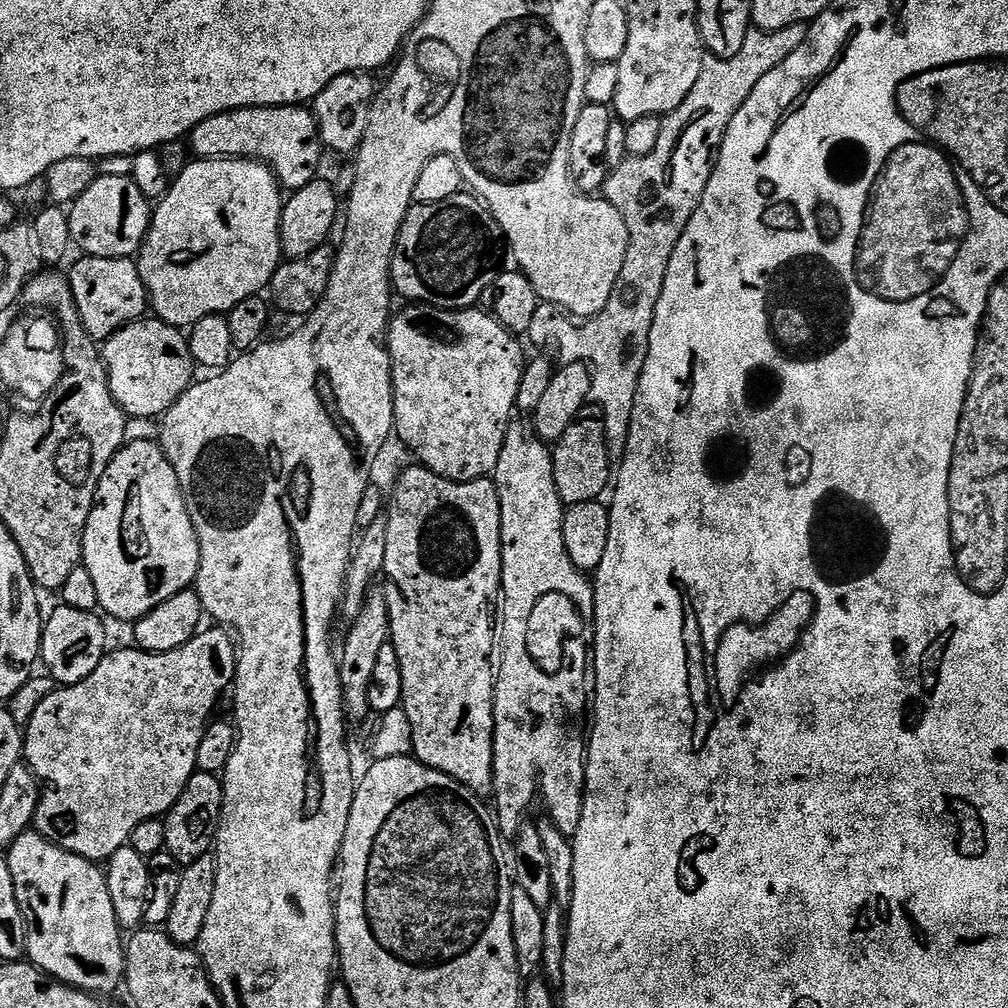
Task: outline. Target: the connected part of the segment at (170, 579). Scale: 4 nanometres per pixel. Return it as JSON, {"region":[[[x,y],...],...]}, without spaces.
{"region":[[[150,440],[134,442],[133,444],[125,443],[124,447],[116,453],[116,457],[110,462],[106,474],[102,474],[100,485],[96,491],[96,501],[90,510],[90,518],[88,519],[86,530],[84,531],[84,558],[82,565],[90,572],[90,577],[94,580],[99,607],[103,610],[105,608],[116,620],[129,620],[129,622],[138,621],[150,610],[154,610],[154,606],[166,602],[166,598],[170,598],[174,594],[193,587],[196,575],[198,574],[198,566],[200,565],[200,543],[198,542],[198,534],[196,533],[194,522],[188,513],[188,507],[184,501],[184,491],[182,491],[180,483],[178,482],[178,474],[170,466],[170,462],[159,443]]]}

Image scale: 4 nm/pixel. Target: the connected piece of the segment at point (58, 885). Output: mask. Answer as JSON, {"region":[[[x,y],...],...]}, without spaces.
{"region":[[[35,830],[23,832],[8,847],[6,859],[14,874],[18,906],[22,906],[22,914],[28,923],[27,959],[53,981],[69,984],[82,992],[104,994],[100,992],[112,992],[119,984],[121,987],[125,983],[126,940],[115,916],[105,873],[93,861],[66,851],[59,844],[50,843]]]}

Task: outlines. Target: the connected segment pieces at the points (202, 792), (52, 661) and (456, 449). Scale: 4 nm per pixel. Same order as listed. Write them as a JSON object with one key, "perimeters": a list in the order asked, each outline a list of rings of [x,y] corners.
{"perimeters":[[[[199,770],[190,778],[190,782],[182,790],[182,794],[167,812],[164,820],[164,846],[166,851],[176,859],[181,866],[193,864],[198,858],[209,855],[216,843],[216,830],[220,826],[220,813],[224,811],[224,785],[221,777],[215,772]]],[[[58,604],[45,619],[41,661],[50,670],[56,684],[68,687],[89,677],[107,655],[106,628],[95,611],[78,610]]],[[[416,302],[413,308],[404,308],[400,313],[391,317],[388,325],[388,353],[392,359],[392,401],[394,402],[394,432],[400,440],[417,456],[419,463],[431,472],[437,472],[448,480],[479,480],[495,473],[498,454],[502,454],[504,439],[508,433],[509,424],[513,423],[512,412],[517,411],[516,399],[522,386],[522,376],[526,363],[524,348],[519,344],[517,337],[509,332],[491,311],[483,312],[480,306],[471,308],[449,308],[437,306],[432,302]]]]}

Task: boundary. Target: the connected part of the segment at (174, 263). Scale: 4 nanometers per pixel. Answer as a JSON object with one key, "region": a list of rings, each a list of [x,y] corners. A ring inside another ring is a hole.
{"region":[[[196,158],[193,164],[188,164],[180,172],[180,177],[171,181],[168,193],[161,196],[152,213],[152,224],[148,227],[148,237],[138,253],[138,267],[144,284],[148,288],[150,308],[159,319],[166,324],[173,324],[181,330],[191,329],[196,321],[231,312],[238,302],[251,296],[259,296],[271,285],[272,276],[282,263],[280,247],[280,219],[284,213],[285,197],[280,197],[282,185],[276,178],[276,173],[267,164],[251,158]]]}

